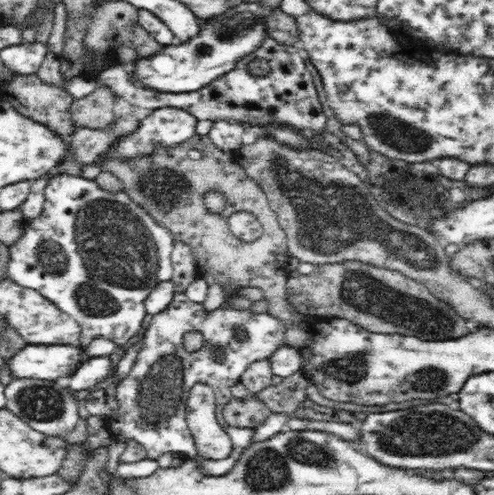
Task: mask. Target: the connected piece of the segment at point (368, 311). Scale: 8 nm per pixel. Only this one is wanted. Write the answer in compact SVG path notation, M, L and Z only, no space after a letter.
M363 262L317 265L310 276L295 273L288 279L288 294L292 296L290 303L313 319L340 317L372 333L422 336L422 340L427 341L460 338L470 332L466 319L426 286L409 277L400 277L398 271L381 270Z

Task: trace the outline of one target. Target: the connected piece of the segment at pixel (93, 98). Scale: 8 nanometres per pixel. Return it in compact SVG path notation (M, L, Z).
M99 85L85 96L73 100L68 113L76 127L105 129L114 121L114 102L116 93L107 86Z

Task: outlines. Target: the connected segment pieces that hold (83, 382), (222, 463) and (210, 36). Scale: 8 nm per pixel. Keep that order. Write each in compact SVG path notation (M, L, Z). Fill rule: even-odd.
M85 357L80 368L72 376L68 376L63 383L70 390L86 390L96 386L97 382L106 380L111 372L112 362L110 357Z
M175 242L171 254L171 261L173 268L171 282L175 285L175 294L172 302L168 304L169 307L166 310L154 314L151 318L149 326L144 332L142 348L139 350L132 370L123 379L118 381L115 394L116 402L118 402L118 413L112 416L112 418L106 418L106 425L108 425L108 430L114 438L121 438L122 440L134 438L137 442L141 443L147 452L147 458L157 460L162 454L172 452L180 455L184 459L196 459L200 463L202 473L208 476L222 476L234 468L244 449L248 448L254 442L253 431L256 430L252 428L232 427L224 421L223 406L226 406L230 402L230 399L233 398L230 388L241 380L241 376L251 362L268 359L268 356L274 350L278 350L278 348L285 345L286 337L284 337L284 330L286 330L286 327L284 327L284 321L274 318L274 315L270 315L268 312L254 313L250 309L236 310L232 308L220 308L211 312L206 311L202 303L194 302L185 295L189 285L201 278L192 249L183 242ZM186 332L199 332L202 334L204 344L200 350L196 350L196 352L186 350L184 343L182 343ZM216 350L221 352L223 361L216 361L212 357ZM196 383L204 383L214 389L217 402L215 410L216 421L226 431L233 443L233 449L225 459L208 460L207 458L201 458L198 453L196 439L187 426L187 398L192 385Z
M229 10L223 16L206 21L189 41L165 46L158 54L146 58L140 57L130 68L134 83L162 92L194 92L234 70L240 58L260 48L264 38L269 36L265 17L256 16L248 10L228 16Z

